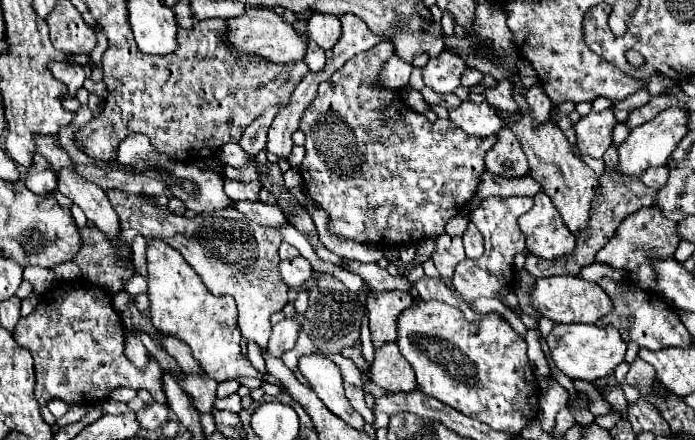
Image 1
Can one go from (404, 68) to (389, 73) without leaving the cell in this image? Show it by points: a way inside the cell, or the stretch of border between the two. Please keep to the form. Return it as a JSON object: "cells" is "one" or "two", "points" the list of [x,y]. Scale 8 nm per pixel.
{"cells":"one","points":[[396,71]]}

